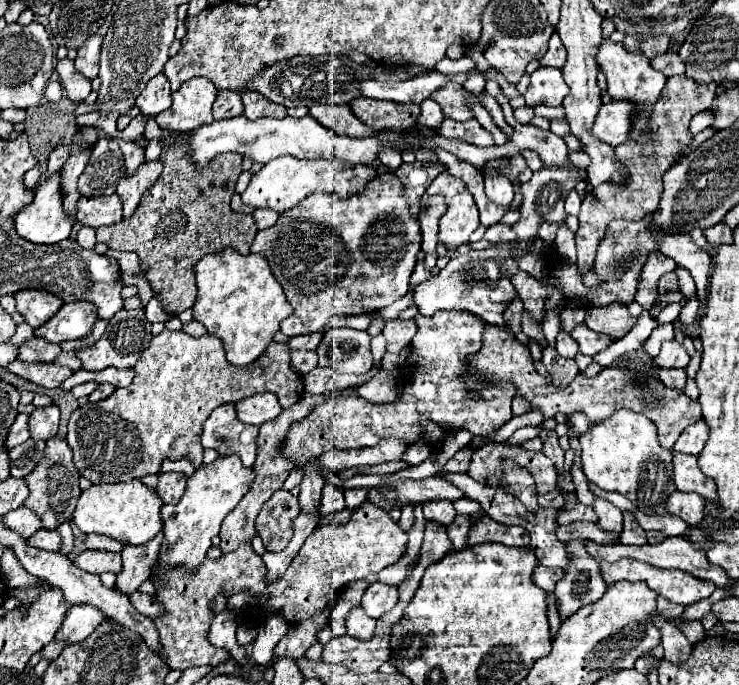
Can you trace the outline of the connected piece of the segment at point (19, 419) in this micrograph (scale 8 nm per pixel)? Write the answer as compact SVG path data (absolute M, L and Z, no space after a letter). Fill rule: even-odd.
M18 414L16 416L16 422L10 426L8 436L4 440L6 450L12 450L14 446L18 446L18 444L22 444L22 442L26 442L30 438L28 428L26 428L26 420L28 420L28 414Z

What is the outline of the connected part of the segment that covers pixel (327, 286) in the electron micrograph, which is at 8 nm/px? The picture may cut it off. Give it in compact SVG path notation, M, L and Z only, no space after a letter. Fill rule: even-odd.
M394 172L380 174L366 184L362 194L338 198L336 194L314 192L306 196L298 206L280 214L272 228L260 230L252 242L252 252L268 260L272 274L282 284L288 302L294 312L280 324L282 334L300 336L326 332L326 324L332 316L358 316L382 310L406 296L410 276L416 266L416 254L420 252L422 232L418 218L410 214L410 204L404 198L404 186Z

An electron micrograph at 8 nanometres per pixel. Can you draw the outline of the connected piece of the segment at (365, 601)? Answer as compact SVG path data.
M372 582L370 588L362 596L362 608L374 620L382 618L388 610L392 610L396 602L398 602L396 586L382 584L382 582Z

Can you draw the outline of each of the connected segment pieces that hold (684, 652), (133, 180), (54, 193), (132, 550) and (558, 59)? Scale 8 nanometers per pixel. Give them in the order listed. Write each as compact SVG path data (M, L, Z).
M654 616L652 624L656 624L656 628L662 632L660 636L662 636L662 646L664 646L664 660L668 660L672 664L686 662L692 652L692 644L688 642L688 638L672 622L668 624L666 620L660 620L658 616Z
M152 160L152 162L142 162L142 166L132 174L120 180L116 194L124 200L124 218L132 216L132 212L136 210L138 200L142 198L142 194L150 188L150 184L154 180L158 180L160 172L162 172L162 162L160 160Z
M62 174L50 176L42 188L38 188L36 198L26 206L16 220L16 232L34 244L56 244L70 238L74 216L68 216L62 208Z
M160 530L152 540L140 546L126 546L122 550L122 570L118 572L116 588L120 592L130 594L132 590L138 590L138 586L150 578L152 564L158 560L158 552L162 546L164 530Z
M554 32L554 36L550 38L550 48L546 52L546 58L540 60L544 66L554 66L554 68L562 68L566 62L566 48L558 36L558 32Z

